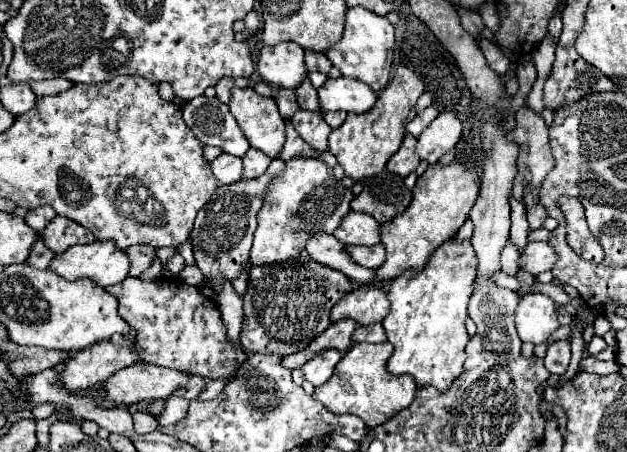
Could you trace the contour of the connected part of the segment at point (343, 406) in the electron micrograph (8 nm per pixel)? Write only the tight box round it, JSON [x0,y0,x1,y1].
[313,341,417,429]

